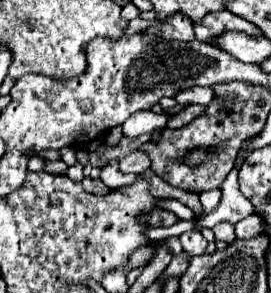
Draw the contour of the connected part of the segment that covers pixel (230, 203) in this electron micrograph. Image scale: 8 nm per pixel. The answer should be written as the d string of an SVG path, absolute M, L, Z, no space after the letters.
M236 167L228 173L228 177L222 183L222 199L218 203L218 209L212 213L192 219L192 221L178 221L172 227L156 227L156 229L146 229L144 235L150 241L162 241L172 235L182 235L186 231L202 231L204 227L214 227L220 221L228 223L238 223L240 219L248 217L254 213L254 205L240 193L238 189L238 171Z

